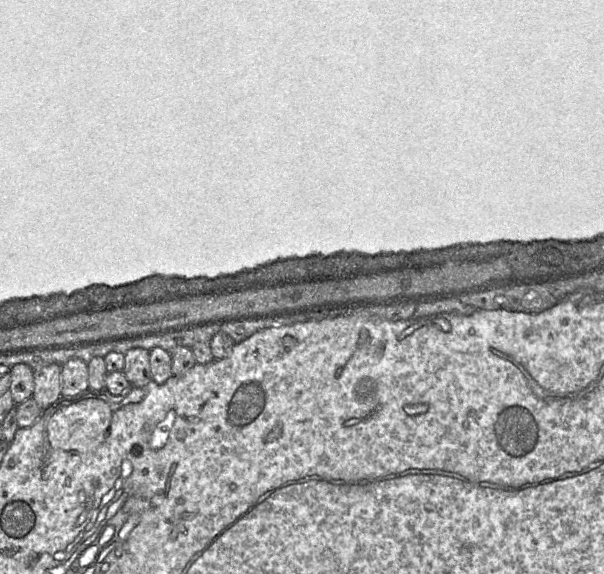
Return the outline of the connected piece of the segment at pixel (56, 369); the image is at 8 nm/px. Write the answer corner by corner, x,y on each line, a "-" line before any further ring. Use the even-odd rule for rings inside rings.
57,364
34,370
34,392
32,398
43,411
62,397
61,372
62,366

